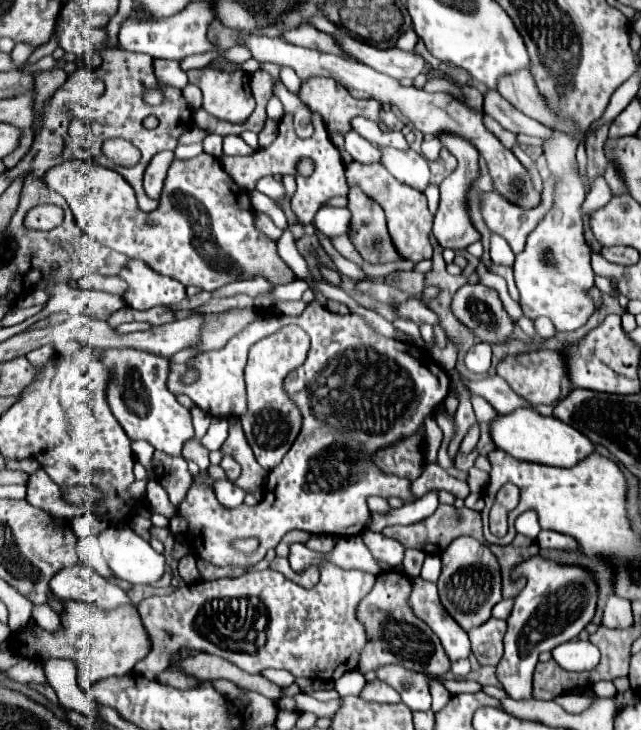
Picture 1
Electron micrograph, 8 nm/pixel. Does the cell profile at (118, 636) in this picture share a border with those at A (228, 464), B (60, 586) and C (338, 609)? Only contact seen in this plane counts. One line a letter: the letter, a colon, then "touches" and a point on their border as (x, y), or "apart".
A: apart
B: touches (91, 603)
C: touches (149, 636)

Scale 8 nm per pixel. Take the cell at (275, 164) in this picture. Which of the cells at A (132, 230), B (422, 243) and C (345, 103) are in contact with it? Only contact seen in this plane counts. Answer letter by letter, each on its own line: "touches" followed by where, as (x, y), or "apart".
A: touches (231, 176)
B: touches (345, 176)
C: touches (322, 119)

